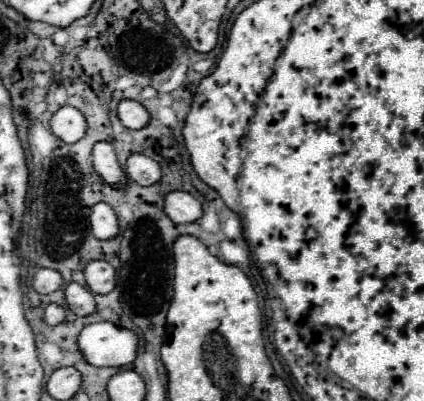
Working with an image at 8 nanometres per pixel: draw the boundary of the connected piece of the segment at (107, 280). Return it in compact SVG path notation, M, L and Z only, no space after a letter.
M93 260L85 266L85 282L93 294L109 294L115 288L115 270L105 260Z

